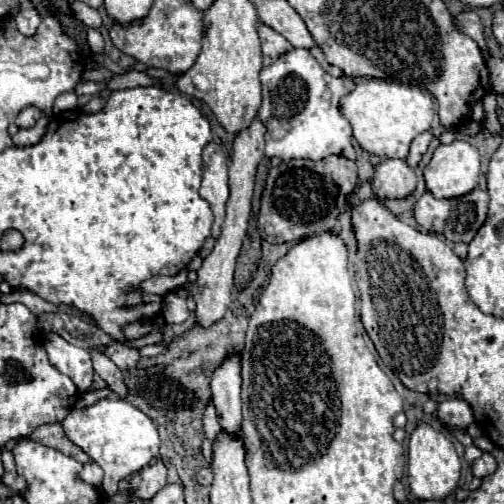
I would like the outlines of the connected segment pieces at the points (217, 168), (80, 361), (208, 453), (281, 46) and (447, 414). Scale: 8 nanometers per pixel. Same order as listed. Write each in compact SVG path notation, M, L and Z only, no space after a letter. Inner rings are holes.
M208 143L202 159L204 159L204 175L200 195L210 203L214 211L216 219L212 225L212 237L218 239L220 227L224 223L224 207L228 201L228 161L218 143Z
M48 333L46 337L46 351L50 363L64 375L68 375L80 393L90 389L92 385L92 361L88 361L88 351L80 349L66 339L62 339L58 333Z
M208 401L208 407L204 411L204 443L202 443L202 453L208 461L212 461L212 443L220 431L220 423L218 423L218 417L216 417L216 409L214 409L214 403Z
M260 25L258 33L260 33L260 39L262 39L262 53L272 57L272 59L278 59L280 55L284 55L284 53L294 49L280 33L270 29L268 25Z
M446 399L438 405L436 417L440 419L442 425L454 427L454 429L466 429L472 421L472 409L464 399Z

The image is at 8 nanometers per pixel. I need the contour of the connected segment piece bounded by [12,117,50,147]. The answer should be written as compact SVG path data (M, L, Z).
M42 117L42 119L36 121L34 127L30 127L30 129L20 129L20 131L12 137L14 145L18 145L18 147L24 147L24 145L36 145L36 143L42 139L48 121L50 121L50 117Z

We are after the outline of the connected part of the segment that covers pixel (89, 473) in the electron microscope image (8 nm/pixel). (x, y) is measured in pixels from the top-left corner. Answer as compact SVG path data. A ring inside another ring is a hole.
M86 463L86 465L82 465L82 471L80 471L78 475L80 475L80 479L86 481L88 485L100 487L102 477L104 477L104 471L102 471L100 465L96 465L96 463Z

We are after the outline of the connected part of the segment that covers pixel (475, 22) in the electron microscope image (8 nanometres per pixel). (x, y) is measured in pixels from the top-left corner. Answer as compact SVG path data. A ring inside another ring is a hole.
M462 11L454 17L454 25L460 33L472 37L480 47L484 47L484 27L474 11Z

